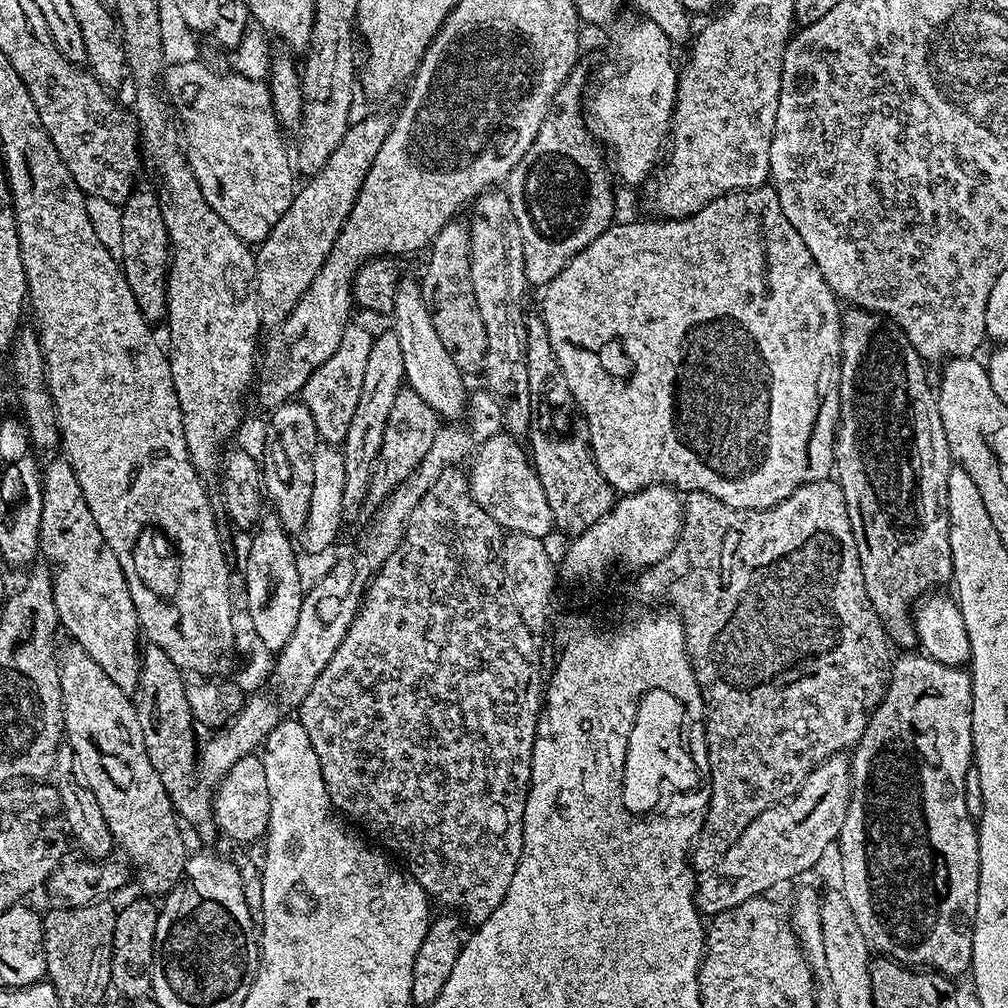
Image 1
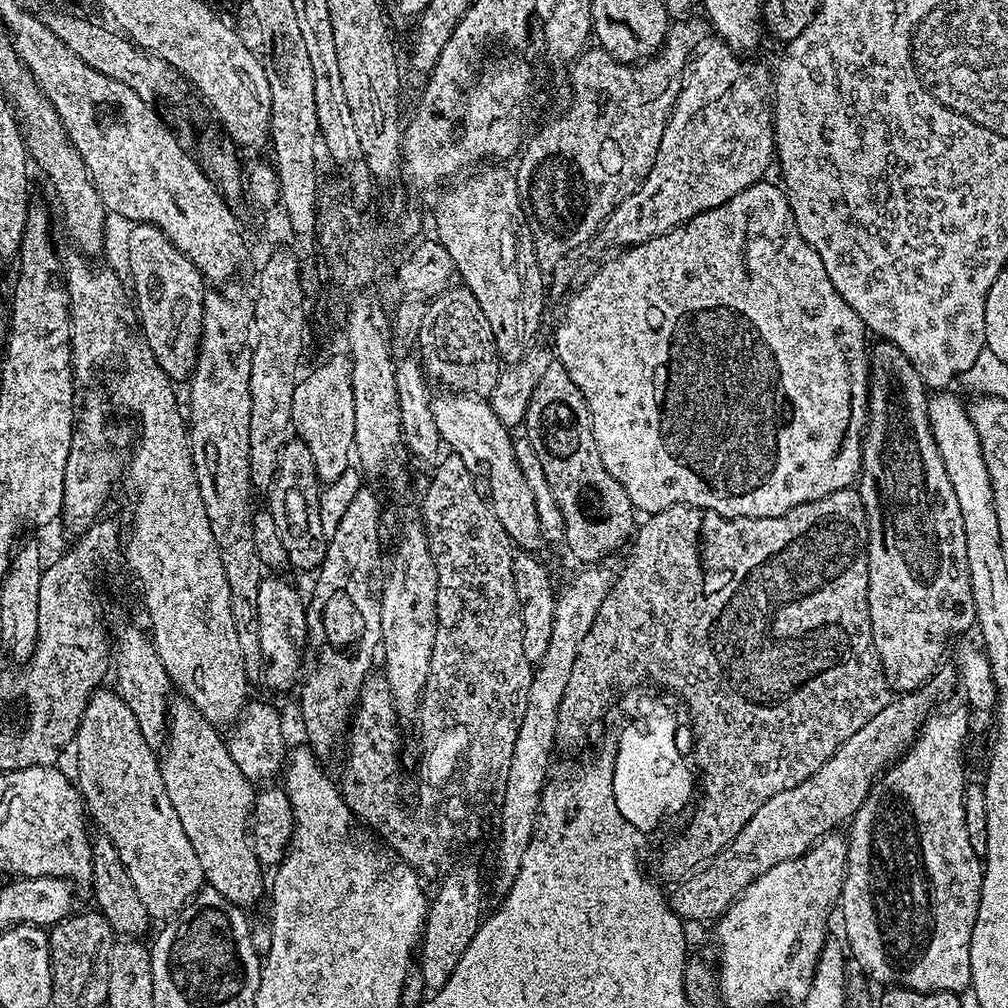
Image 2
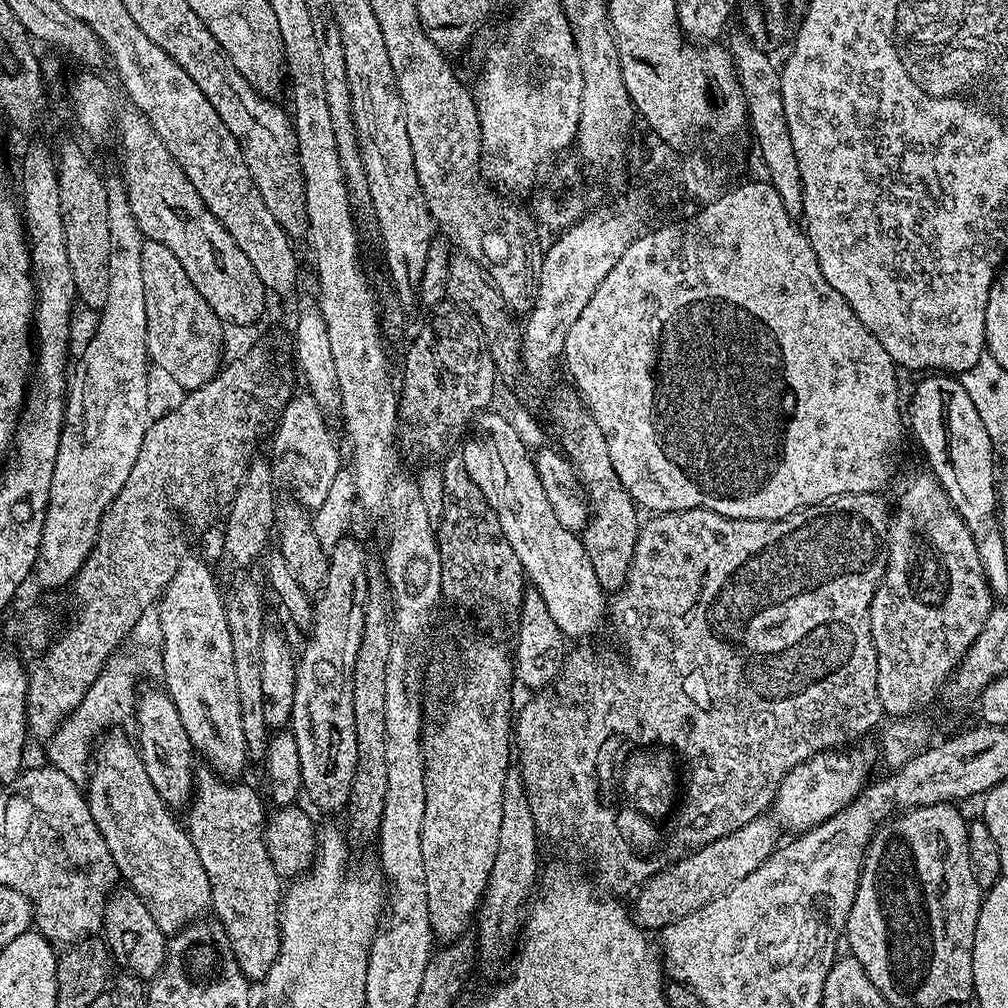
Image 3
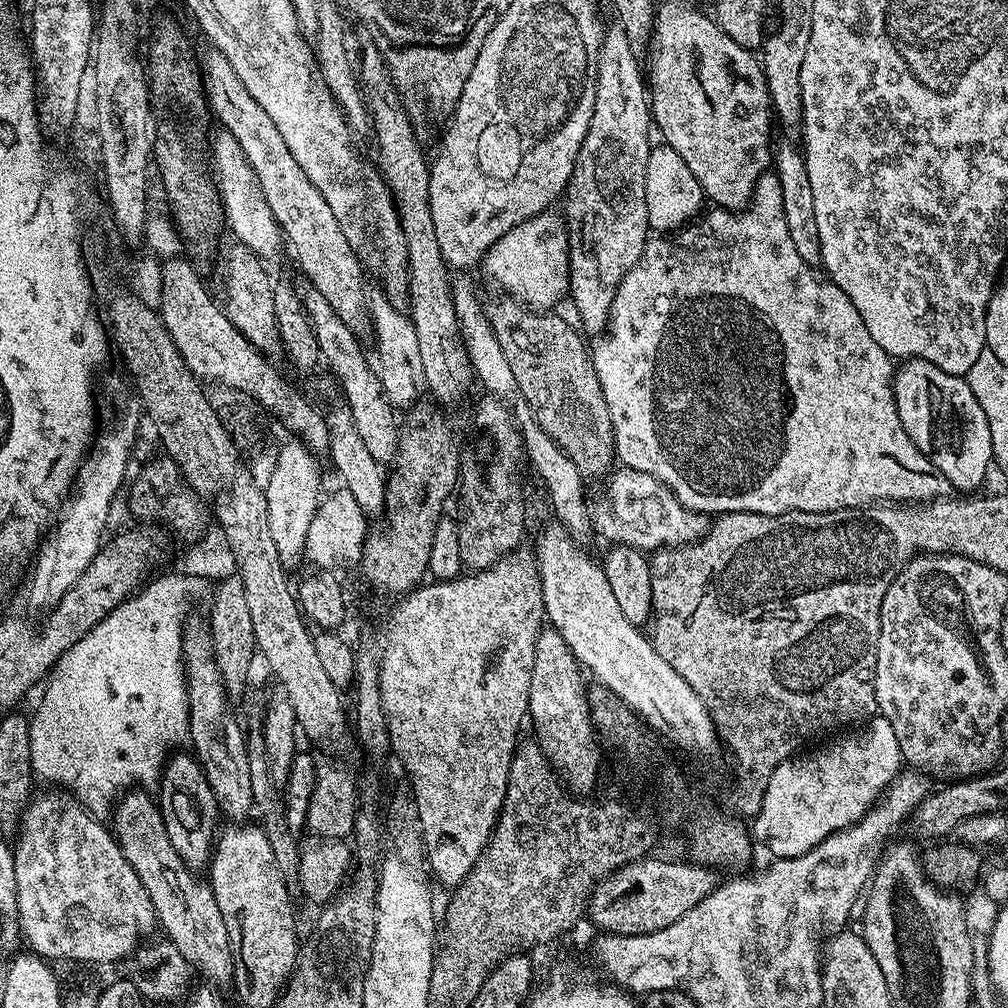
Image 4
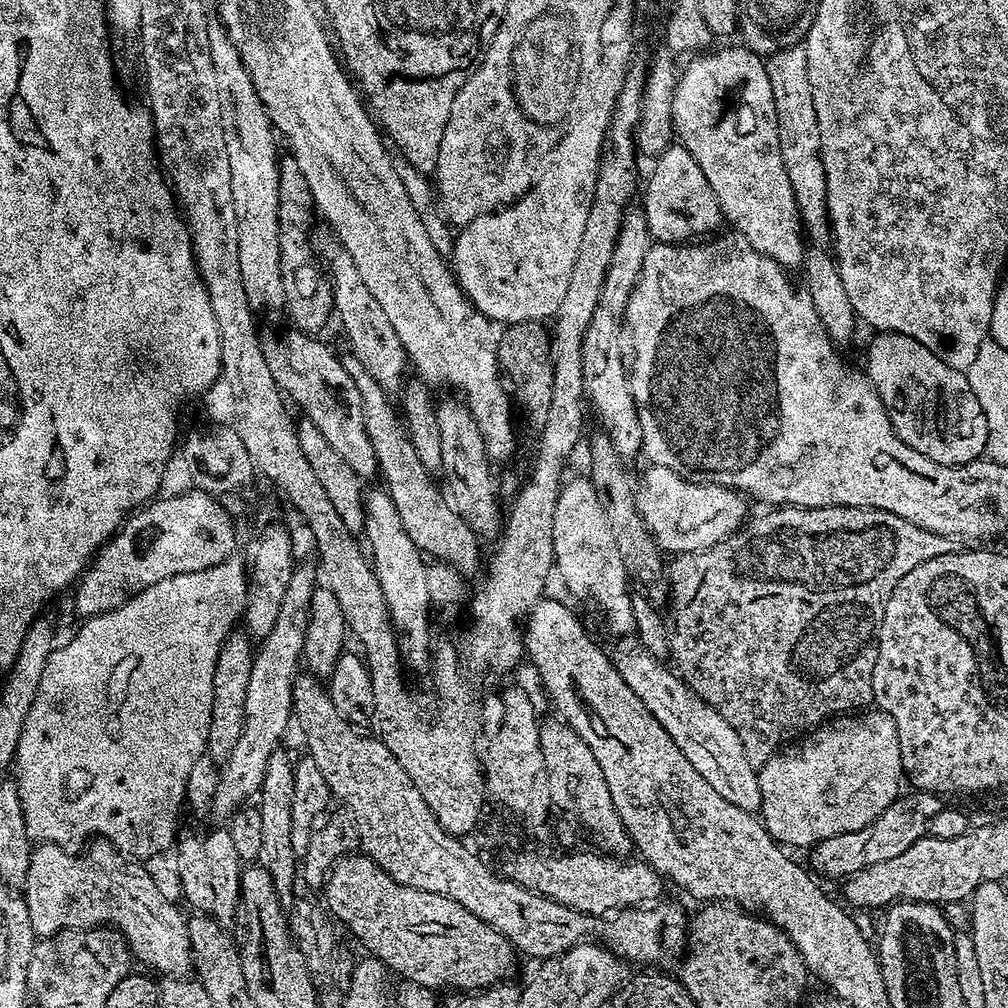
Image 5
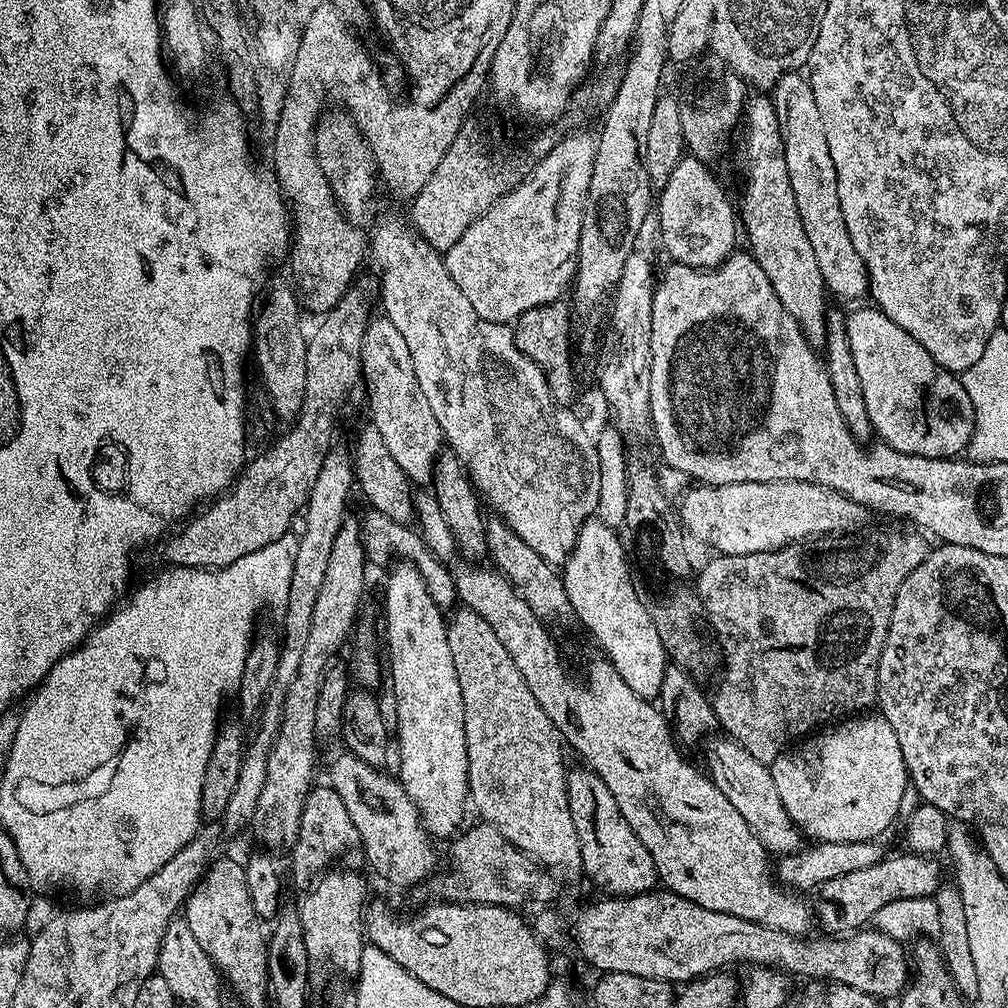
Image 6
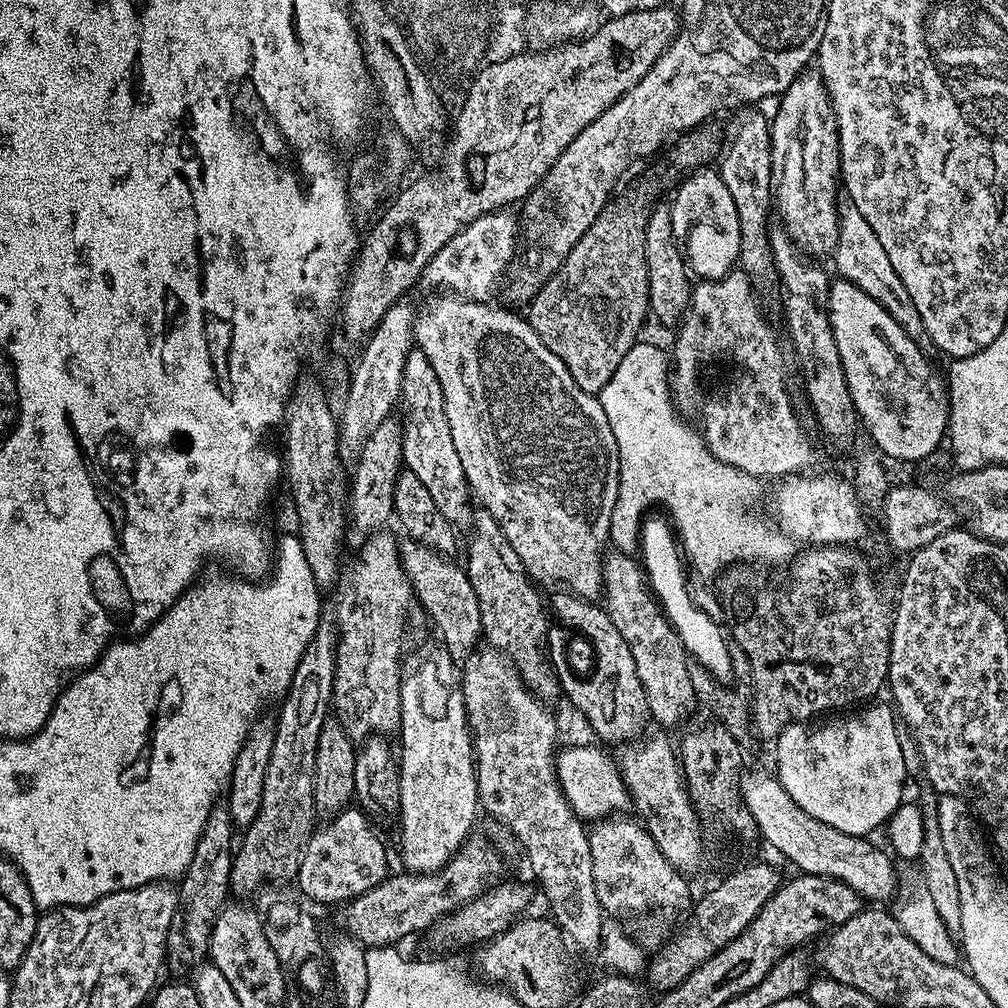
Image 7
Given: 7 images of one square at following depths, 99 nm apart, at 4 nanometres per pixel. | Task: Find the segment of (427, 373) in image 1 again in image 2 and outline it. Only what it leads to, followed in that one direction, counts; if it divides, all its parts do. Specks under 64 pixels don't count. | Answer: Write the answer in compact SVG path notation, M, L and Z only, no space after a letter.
M451 390L436 392L431 397L431 403L441 441L447 447L449 444L452 447L449 449L460 456L462 462L466 462L466 470L470 470L472 477L482 485L492 513L512 539L513 545L520 547L521 544L524 547L521 549L536 550L542 544L542 537L534 494L516 461L513 433L498 422L496 409L487 399Z

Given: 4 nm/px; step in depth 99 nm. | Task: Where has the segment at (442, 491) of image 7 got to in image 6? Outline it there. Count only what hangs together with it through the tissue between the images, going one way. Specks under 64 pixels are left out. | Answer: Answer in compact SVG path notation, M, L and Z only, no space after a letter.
M383 314L373 315L364 327L362 338L362 354L360 366L363 379L372 383L368 392L368 408L372 411L370 423L382 434L382 442L386 450L390 450L390 458L398 462L398 466L408 475L409 481L420 486L432 483L432 466L442 450L442 437L438 418L434 418L434 410L430 410L430 402L426 402L426 394L422 394L422 386L418 386L418 378L414 374L414 362L410 362L410 346L406 346L406 338L398 334L398 326L390 322Z

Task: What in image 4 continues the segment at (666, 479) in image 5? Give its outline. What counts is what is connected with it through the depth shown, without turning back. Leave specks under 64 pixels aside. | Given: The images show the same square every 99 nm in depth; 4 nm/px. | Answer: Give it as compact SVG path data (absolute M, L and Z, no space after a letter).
M617 467L607 477L608 500L602 509L589 509L589 521L595 530L614 544L629 545L645 554L662 548L679 548L701 539L710 527L710 520L703 512L695 512L676 501L675 494L658 478L642 470Z

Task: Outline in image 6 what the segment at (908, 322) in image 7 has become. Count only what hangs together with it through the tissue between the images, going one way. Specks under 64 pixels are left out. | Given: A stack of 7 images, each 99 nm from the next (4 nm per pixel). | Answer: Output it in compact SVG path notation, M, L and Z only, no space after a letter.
M795 71L781 76L774 89L774 103L780 117L780 133L784 143L786 174L790 174L790 190L794 190L794 198L798 202L798 214L802 214L802 226L806 226L806 238L810 238L814 258L818 261L818 270L822 270L824 287L833 297L845 296L848 300L862 295L863 292L865 295L870 288L868 271L858 250L854 250L854 242L850 242L850 230L846 228L846 218L842 216L842 206L838 198L838 178L834 170L834 158L830 158L830 146L826 146L826 130L822 126L822 118L818 114L818 102L814 102L814 90L807 75Z

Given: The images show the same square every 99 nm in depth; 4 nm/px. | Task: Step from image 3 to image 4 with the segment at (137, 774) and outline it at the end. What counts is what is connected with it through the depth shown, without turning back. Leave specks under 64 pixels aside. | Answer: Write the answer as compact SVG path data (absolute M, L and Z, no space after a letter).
M128 790L115 801L110 816L111 831L120 843L122 854L126 854L126 862L130 862L138 878L142 878L142 886L146 886L146 894L150 894L159 927L164 927L163 935L178 946L178 954L182 954L195 971L197 968L208 979L205 981L209 985L231 985L230 938L226 934L226 922L222 922L222 913L218 911L211 883L207 879L199 880L196 877L199 875L182 862L178 850L174 850L170 842L170 834L166 834L159 803L144 792L147 791Z

